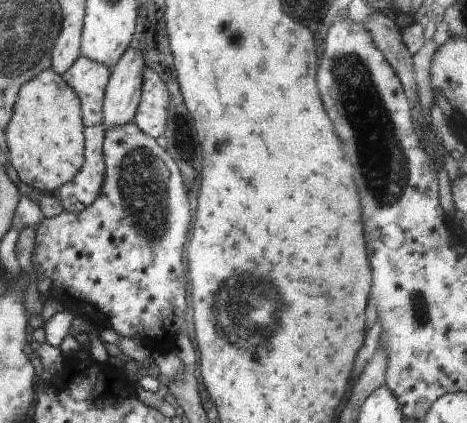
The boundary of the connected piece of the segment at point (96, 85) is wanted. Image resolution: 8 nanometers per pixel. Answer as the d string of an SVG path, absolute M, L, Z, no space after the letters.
M82 56L65 73L64 80L80 96L85 127L103 125L105 90L112 78L108 66Z

